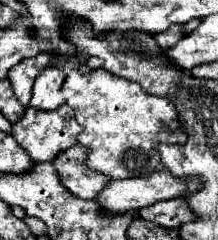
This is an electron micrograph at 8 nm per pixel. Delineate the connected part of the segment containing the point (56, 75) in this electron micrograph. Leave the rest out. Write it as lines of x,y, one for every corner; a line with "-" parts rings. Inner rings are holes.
57,56
57,64
51,66
49,70
43,70
41,76
37,78
35,86
33,86
33,98
29,102
29,106
37,108
37,110
55,110
61,104
65,104
65,98
61,94
61,84
65,80
65,58

